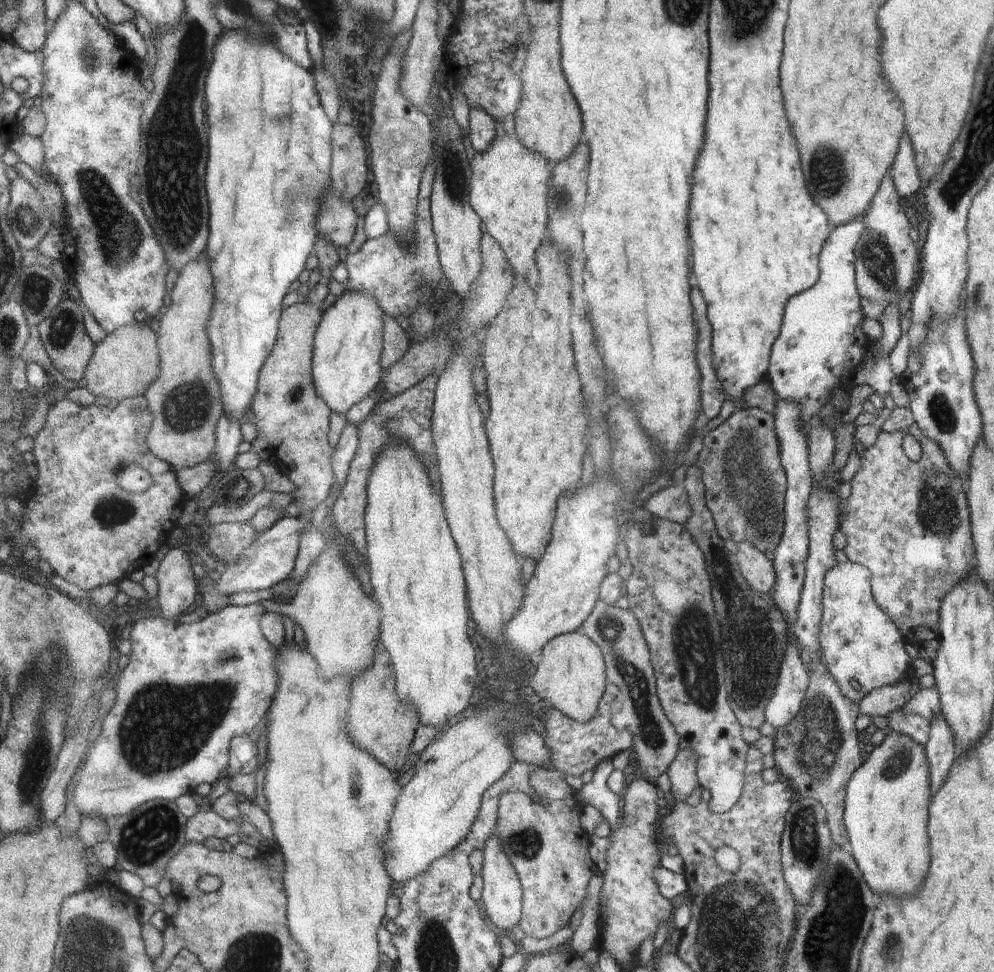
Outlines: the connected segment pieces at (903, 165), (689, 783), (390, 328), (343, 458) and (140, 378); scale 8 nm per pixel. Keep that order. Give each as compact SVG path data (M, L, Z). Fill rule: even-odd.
M906 131L903 134L902 142L900 142L899 154L891 166L890 175L892 184L895 184L896 192L899 196L904 196L906 200L912 197L922 185L916 168L914 150L912 150Z
M681 748L671 767L667 769L668 777L672 782L670 791L677 802L685 802L698 787L699 781L696 770L696 752Z
M384 316L382 318L382 368L388 371L388 368L395 364L409 350L407 332L398 324L394 317Z
M348 424L348 426L345 426L338 444L336 444L334 454L332 454L332 474L334 474L334 480L336 480L336 488L332 488L332 492L336 492L344 486L357 447L356 427Z
M145 322L136 324L135 327L124 328L122 331L112 332L103 341L96 344L95 356L87 369L87 387L96 394L97 397L103 397L111 402L118 400L119 403L130 398L137 398L146 395L148 388L160 378L162 366L160 366L161 356L158 340L157 323Z

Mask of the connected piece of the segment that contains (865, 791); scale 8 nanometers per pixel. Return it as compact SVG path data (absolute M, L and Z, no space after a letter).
M890 732L886 738L882 740L882 744L878 746L868 747L868 760L864 760L864 764L852 776L847 789L847 812L844 820L846 820L848 836L850 843L848 844L848 852L854 858L856 865L859 866L860 872L863 874L864 880L868 884L868 888L872 889L879 897L892 894L892 896L904 896L904 894L912 894L920 888L922 878L928 870L930 864L930 842L928 842L928 834L926 834L926 822L928 822L928 806L930 806L930 765L926 756L926 748L924 745L918 744L906 734L898 732Z

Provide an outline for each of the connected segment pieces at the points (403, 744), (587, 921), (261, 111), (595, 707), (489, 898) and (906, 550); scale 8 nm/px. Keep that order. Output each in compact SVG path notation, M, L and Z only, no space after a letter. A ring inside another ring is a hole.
M380 648L375 652L376 664L362 675L356 676L351 682L350 704L346 710L346 728L350 734L350 740L356 740L358 748L376 757L394 774L394 770L401 773L404 762L409 759L411 745L415 741L415 733L422 724L419 719L419 712L413 709L410 704L405 704L399 699L395 691L395 676L393 670L388 670L389 654Z
M597 873L590 879L586 895L582 901L582 920L578 924L578 928L574 932L570 940L571 949L579 956L585 952L593 950L599 945L598 936L598 902L600 898L600 890L604 884L604 873Z
M226 31L224 38L216 44L214 50L215 62L212 64L207 84L207 114L210 134L210 154L208 156L208 168L206 168L206 190L210 200L210 242L206 248L205 257L210 262L214 280L216 280L216 304L212 312L212 320L208 326L208 336L212 342L214 353L214 372L220 380L222 394L224 394L224 410L226 416L232 420L244 422L244 418L250 410L254 394L258 386L258 378L266 358L270 356L279 336L280 318L284 313L284 300L288 300L288 294L297 287L300 276L304 276L304 270L308 268L308 260L312 260L314 248L316 248L316 219L320 212L320 200L332 192L332 116L322 110L320 94L316 90L314 80L314 68L302 68L296 61L290 60L286 54L280 52L274 44L266 42L264 38L248 32Z
M582 629L556 636L540 650L536 658L536 670L530 676L530 685L542 700L550 702L554 709L571 720L590 722L599 710L606 687L603 652Z
M495 832L484 842L484 848L481 852L484 856L482 866L482 880L484 881L484 890L482 890L481 904L484 904L484 910L488 914L488 920L496 924L496 928L501 932L512 930L512 926L522 918L522 881L518 880L518 874L514 872L514 866L506 858L500 840Z
M915 422L907 431L881 431L876 442L864 451L861 462L858 472L850 480L852 492L844 500L840 531L847 538L847 546L843 550L848 561L870 570L876 605L895 622L908 644L917 649L927 640L939 639L938 622L944 596L954 590L962 578L972 574L970 558L974 558L974 546L973 536L970 536L971 514L968 514L969 504L966 504L966 481L952 470L943 448L924 436ZM906 433L920 442L922 457L918 461L909 459L902 450Z

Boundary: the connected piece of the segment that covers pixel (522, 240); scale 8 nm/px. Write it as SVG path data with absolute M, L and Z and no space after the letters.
M502 132L494 136L494 140L476 156L472 158L472 182L471 205L484 222L488 235L496 242L496 246L502 250L510 270L520 274L526 274L532 284L538 282L538 268L534 260L534 252L540 246L540 242L546 236L546 200L548 200L548 180L552 176L552 170L548 168L548 162L538 152L530 152L521 145L516 136L509 136L508 132Z

